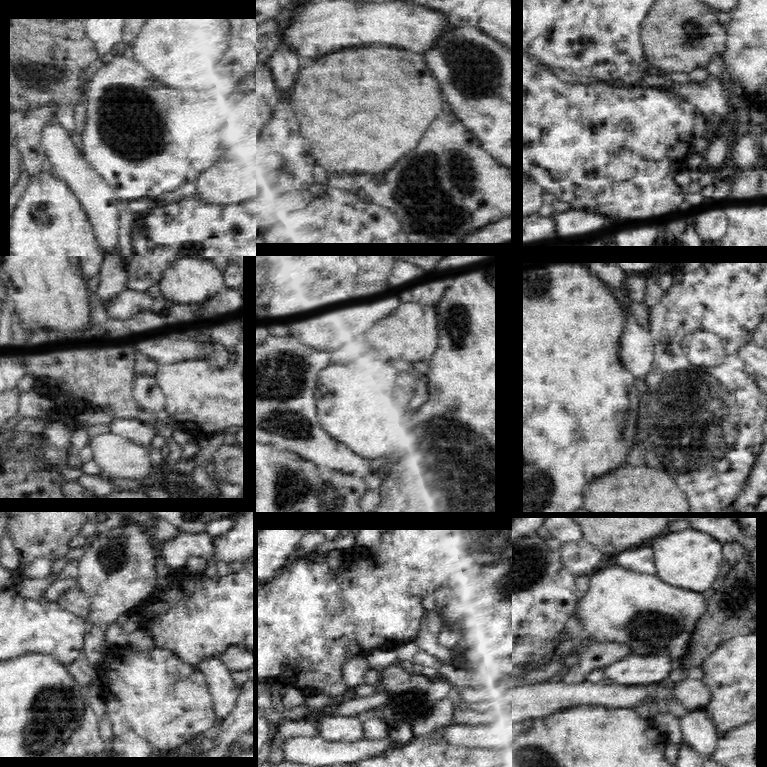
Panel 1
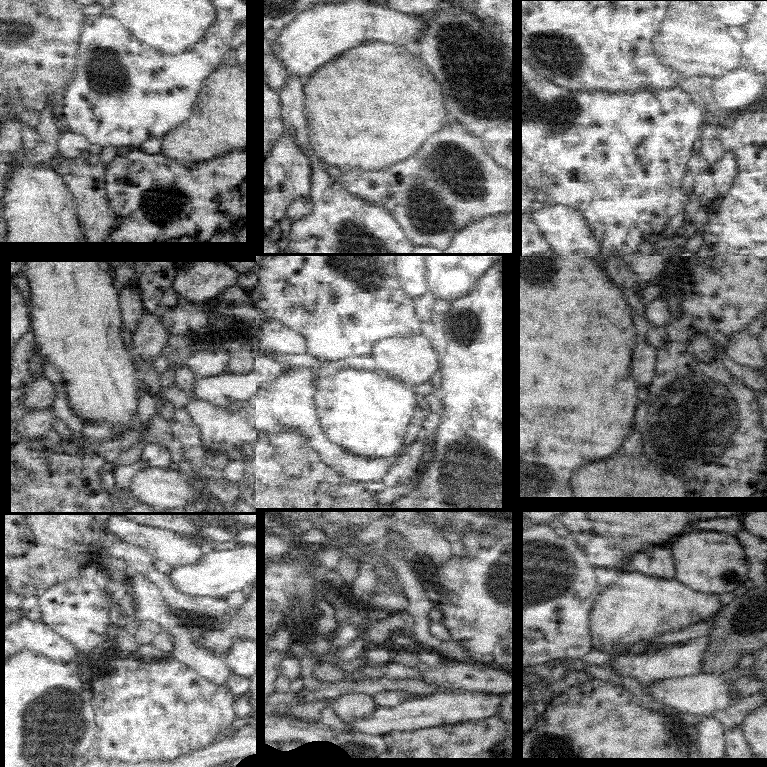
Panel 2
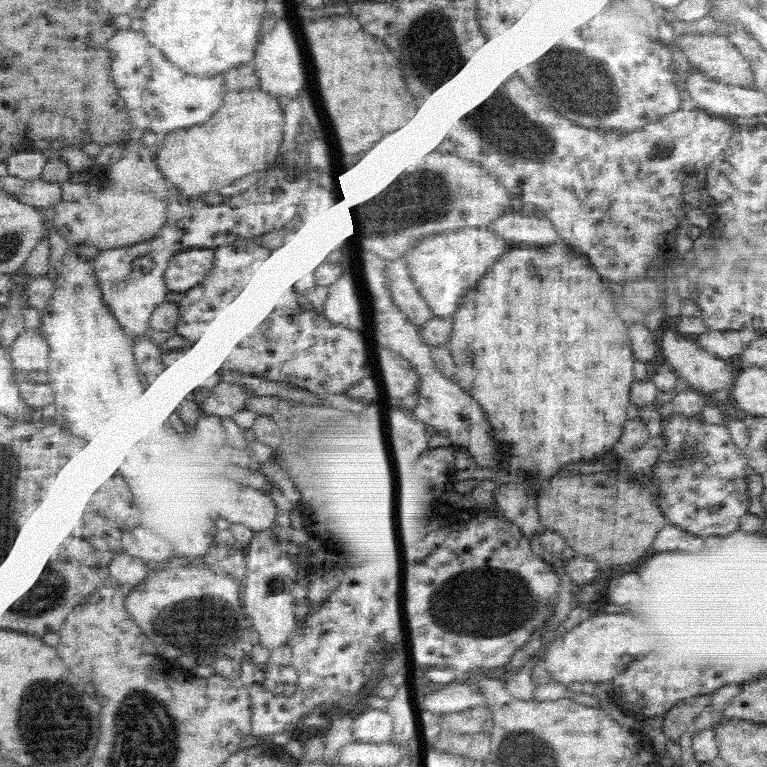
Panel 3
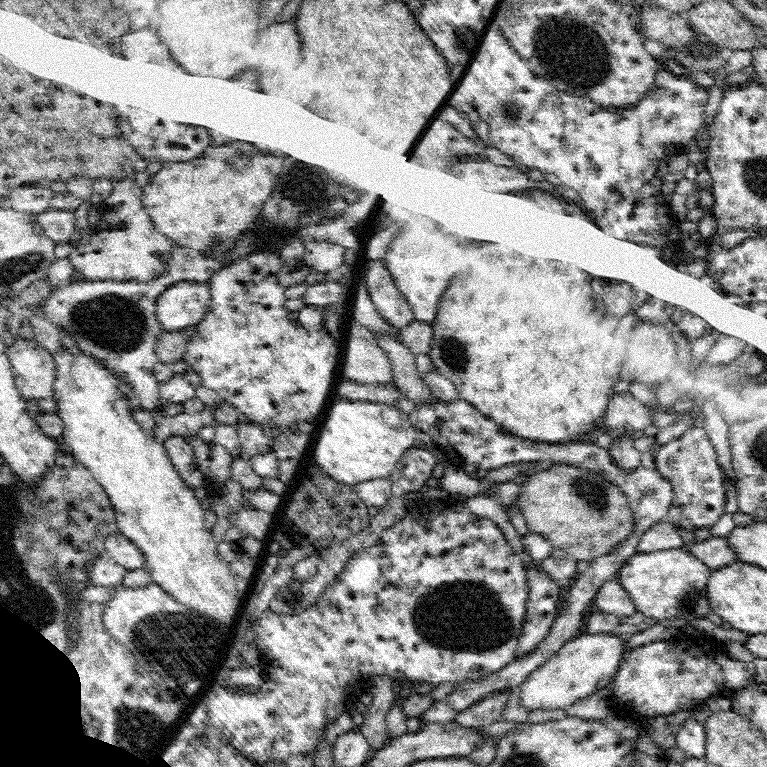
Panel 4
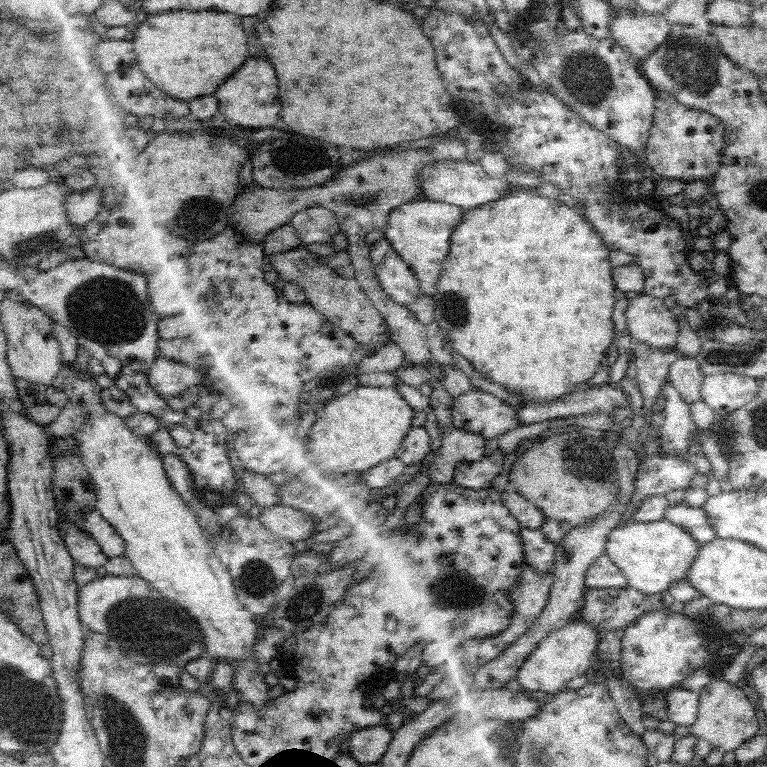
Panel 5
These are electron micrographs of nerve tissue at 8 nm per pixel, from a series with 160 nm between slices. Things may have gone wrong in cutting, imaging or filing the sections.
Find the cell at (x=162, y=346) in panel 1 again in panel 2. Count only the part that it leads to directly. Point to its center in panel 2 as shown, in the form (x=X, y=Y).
(x=223, y=390)

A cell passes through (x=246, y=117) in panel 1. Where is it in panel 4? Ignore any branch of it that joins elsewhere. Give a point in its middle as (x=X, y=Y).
(x=203, y=204)

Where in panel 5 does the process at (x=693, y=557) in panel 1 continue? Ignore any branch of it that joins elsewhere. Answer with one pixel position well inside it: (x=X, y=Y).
(x=653, y=556)

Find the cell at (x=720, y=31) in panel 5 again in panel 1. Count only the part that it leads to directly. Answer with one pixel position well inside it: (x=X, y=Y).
(x=680, y=32)

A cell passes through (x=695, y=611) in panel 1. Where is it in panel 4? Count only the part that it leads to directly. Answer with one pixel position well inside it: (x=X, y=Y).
(x=588, y=663)

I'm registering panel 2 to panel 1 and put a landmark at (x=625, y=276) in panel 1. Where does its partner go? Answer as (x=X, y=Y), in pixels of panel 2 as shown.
(x=628, y=277)

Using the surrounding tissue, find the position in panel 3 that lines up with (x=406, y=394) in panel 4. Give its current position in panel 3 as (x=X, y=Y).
(x=416, y=396)

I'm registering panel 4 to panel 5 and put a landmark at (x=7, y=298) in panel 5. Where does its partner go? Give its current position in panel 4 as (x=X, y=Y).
(x=5, y=314)

